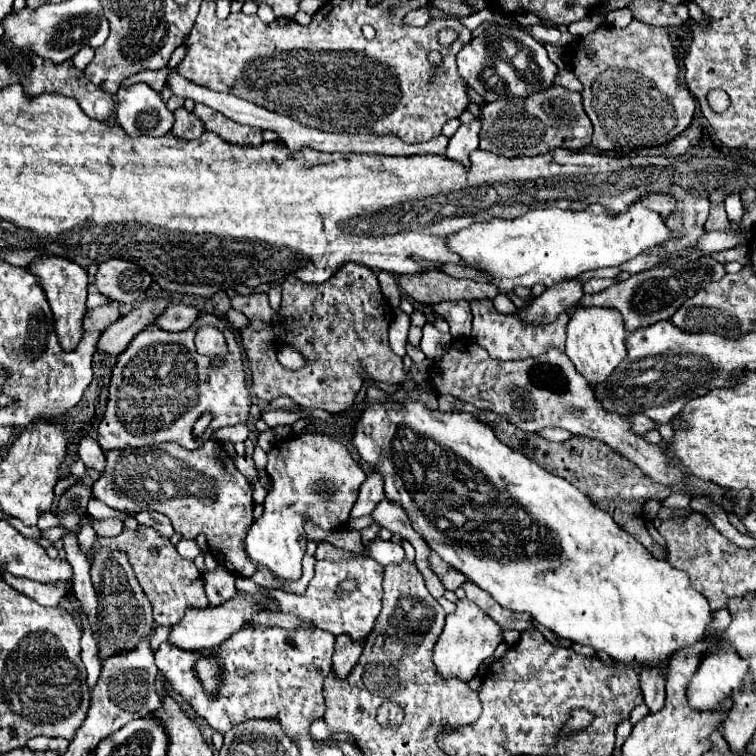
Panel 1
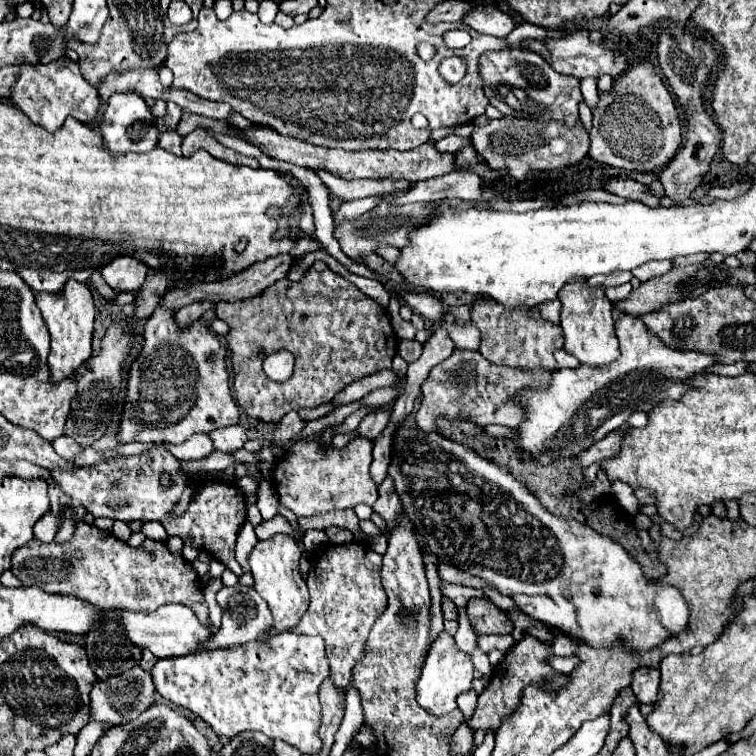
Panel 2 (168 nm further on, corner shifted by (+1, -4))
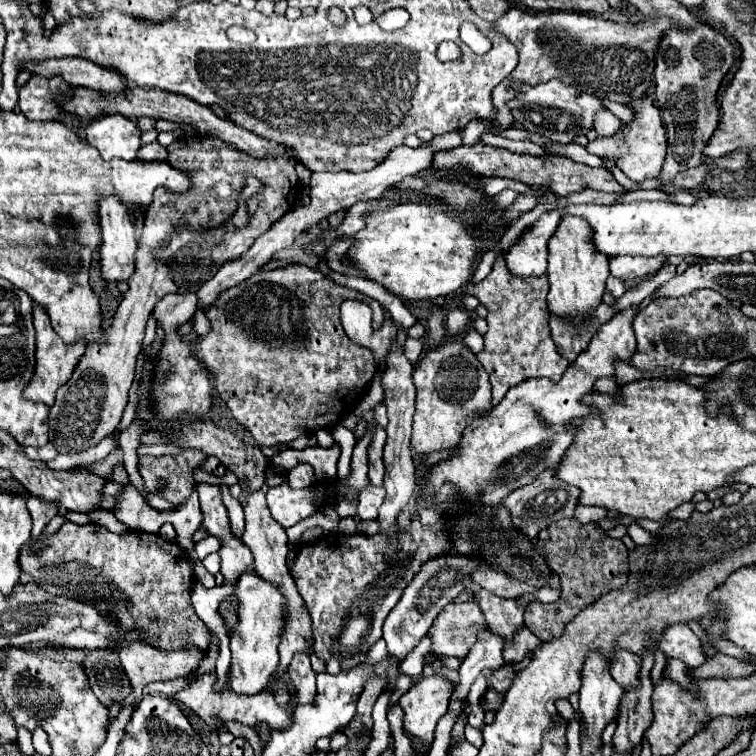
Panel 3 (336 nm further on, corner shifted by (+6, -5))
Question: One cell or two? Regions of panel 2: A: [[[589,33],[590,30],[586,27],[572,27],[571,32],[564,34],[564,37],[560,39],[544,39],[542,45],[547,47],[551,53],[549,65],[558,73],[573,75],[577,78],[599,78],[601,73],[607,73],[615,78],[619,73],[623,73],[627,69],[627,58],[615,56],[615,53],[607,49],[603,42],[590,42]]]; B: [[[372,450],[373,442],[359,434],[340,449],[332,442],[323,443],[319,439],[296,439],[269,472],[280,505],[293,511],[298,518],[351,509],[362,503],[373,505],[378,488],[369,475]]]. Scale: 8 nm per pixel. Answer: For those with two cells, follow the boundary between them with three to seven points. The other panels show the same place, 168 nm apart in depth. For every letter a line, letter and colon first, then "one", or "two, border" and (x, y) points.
A: one
B: one

